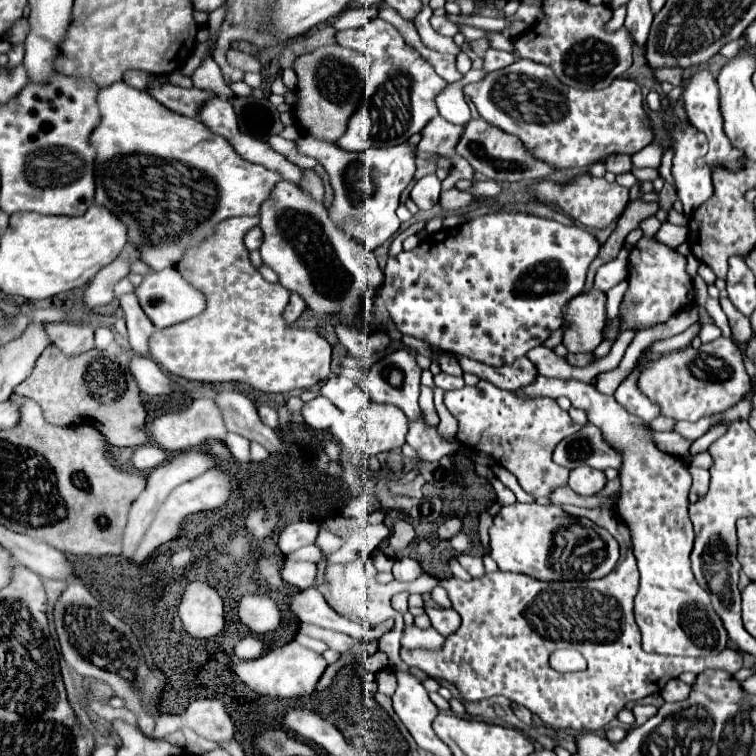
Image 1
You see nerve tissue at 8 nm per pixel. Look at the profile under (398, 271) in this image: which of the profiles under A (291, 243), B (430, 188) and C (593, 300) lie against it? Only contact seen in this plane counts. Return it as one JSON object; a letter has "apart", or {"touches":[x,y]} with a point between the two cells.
{"A":{"touches":[383,279]},"B":"apart","C":{"touches":[566,305]}}

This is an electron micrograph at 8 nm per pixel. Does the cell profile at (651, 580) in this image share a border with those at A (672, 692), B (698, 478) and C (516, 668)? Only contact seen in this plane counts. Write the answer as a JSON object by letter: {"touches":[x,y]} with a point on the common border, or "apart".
{"A":"apart","B":{"touches":[691,482]},"C":{"touches":[634,600]}}

